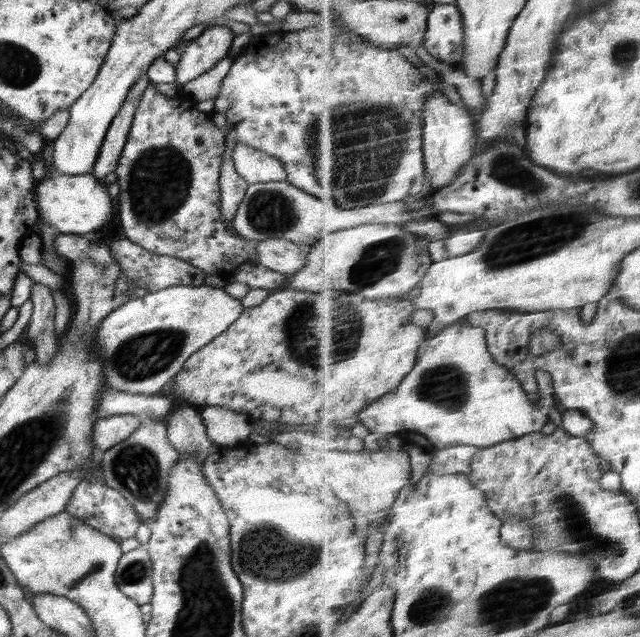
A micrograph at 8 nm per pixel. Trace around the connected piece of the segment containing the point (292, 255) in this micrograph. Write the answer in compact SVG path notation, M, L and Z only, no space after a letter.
M286 239L255 243L257 263L283 274L298 273L306 265L307 249Z

